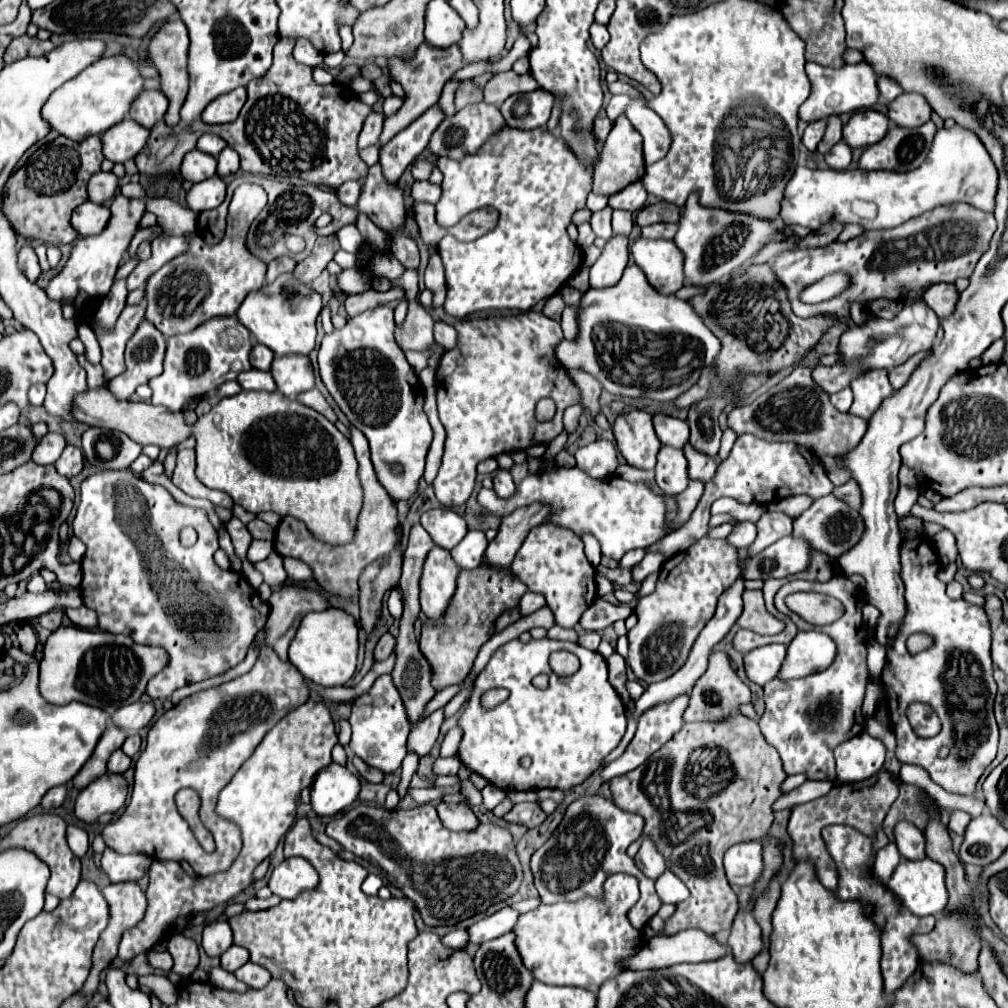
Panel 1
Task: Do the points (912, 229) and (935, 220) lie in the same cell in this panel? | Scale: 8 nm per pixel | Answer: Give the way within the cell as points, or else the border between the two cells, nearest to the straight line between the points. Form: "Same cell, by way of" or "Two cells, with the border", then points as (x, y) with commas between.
Same cell, by way of (923, 224)

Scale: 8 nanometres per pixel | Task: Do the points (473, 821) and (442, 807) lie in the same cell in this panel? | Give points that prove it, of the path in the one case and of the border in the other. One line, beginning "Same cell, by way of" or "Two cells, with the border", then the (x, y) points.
Same cell, by way of (457, 818)

